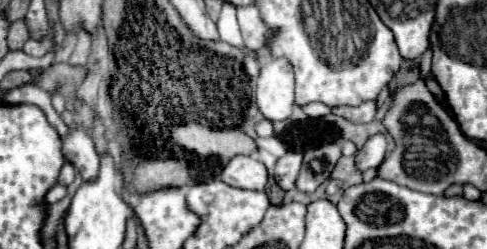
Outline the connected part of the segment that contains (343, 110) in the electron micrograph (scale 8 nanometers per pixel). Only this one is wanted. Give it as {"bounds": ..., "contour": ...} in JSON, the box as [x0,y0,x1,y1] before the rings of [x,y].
{"bounds":[331,101,377,123],"contour":[[[367,101],[363,105],[357,105],[357,107],[333,107],[331,109],[333,115],[341,115],[349,121],[355,121],[355,123],[369,123],[375,119],[375,113],[377,113],[377,101]]]}

